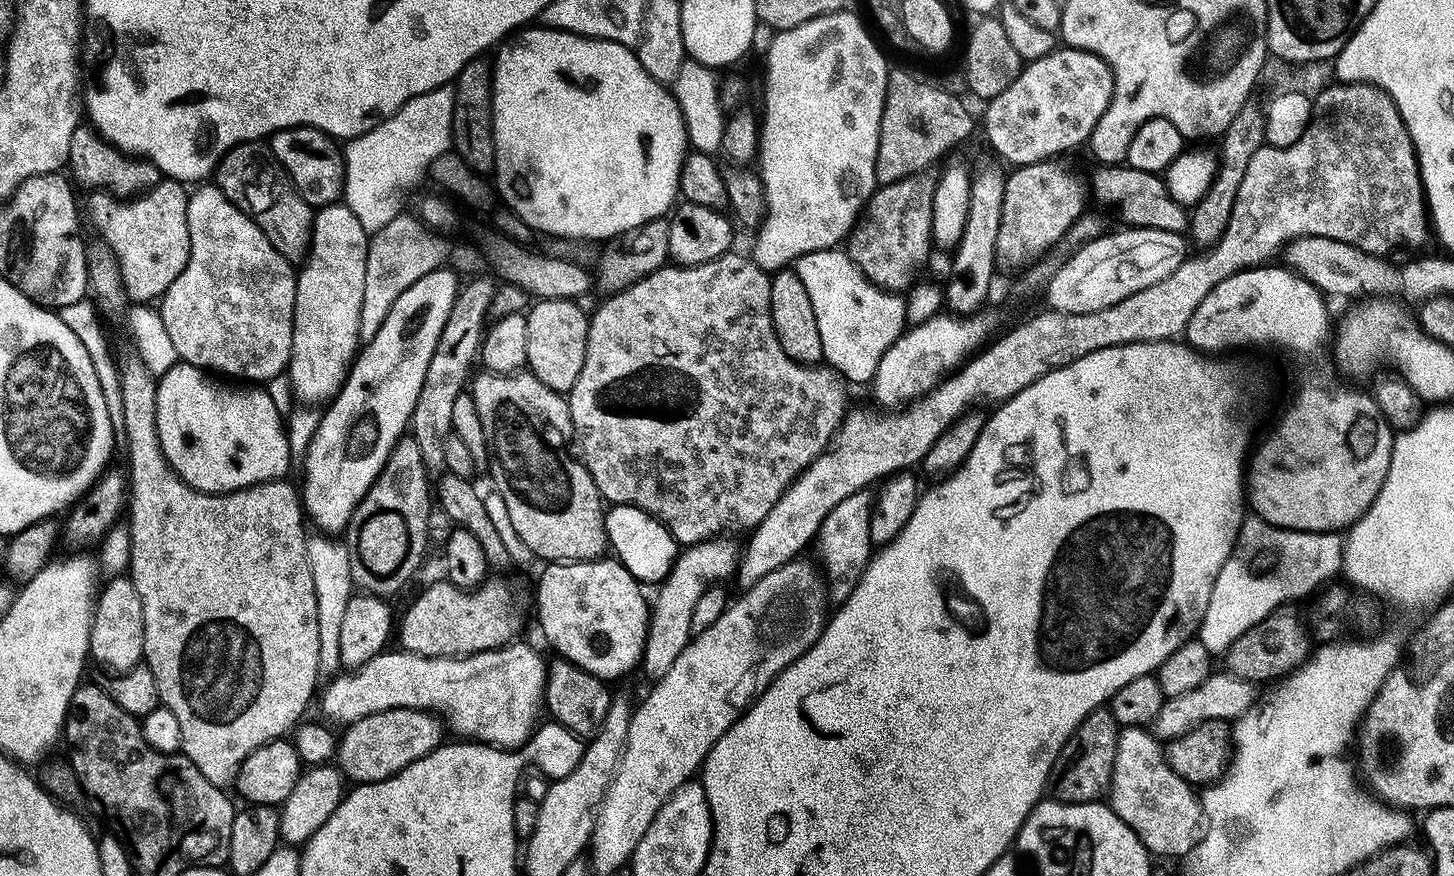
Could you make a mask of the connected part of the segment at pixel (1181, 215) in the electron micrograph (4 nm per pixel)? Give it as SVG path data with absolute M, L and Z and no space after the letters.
M1100 166L1090 180L1090 196L1108 208L1116 208L1125 225L1133 228L1157 228L1181 234L1188 232L1190 212L1179 204L1164 185L1163 179L1155 172L1138 170L1127 166Z

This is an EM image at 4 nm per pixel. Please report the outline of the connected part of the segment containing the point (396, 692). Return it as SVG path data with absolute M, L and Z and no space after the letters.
M513 642L504 645L502 648L493 648L490 652L475 652L473 656L423 656L422 654L414 654L413 652L405 652L403 650L385 650L376 656L370 662L366 662L359 670L353 671L351 674L337 675L326 688L322 696L322 710L332 720L342 722L341 724L349 724L359 719L366 718L368 715L374 715L376 712L390 710L391 708L417 708L425 709L435 714L450 729L453 728L457 732L457 737L467 738L472 742L482 744L491 744L501 750L516 750L527 745L534 729L537 727L538 721L542 716L542 709L545 707L545 685L548 682L549 665L546 660L540 657L540 652L536 648L531 648L528 644L520 644L521 642Z

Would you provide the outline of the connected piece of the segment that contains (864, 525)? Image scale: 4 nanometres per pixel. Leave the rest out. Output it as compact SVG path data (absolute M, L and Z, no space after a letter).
M864 489L838 502L820 524L816 546L820 548L820 566L828 583L829 599L833 603L841 604L849 597L871 560L874 545L870 538L870 518L873 511L873 493L869 489Z

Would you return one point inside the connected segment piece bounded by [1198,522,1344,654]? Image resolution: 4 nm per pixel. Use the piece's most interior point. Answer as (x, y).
(1248, 588)

